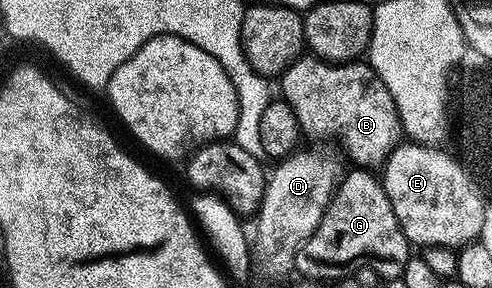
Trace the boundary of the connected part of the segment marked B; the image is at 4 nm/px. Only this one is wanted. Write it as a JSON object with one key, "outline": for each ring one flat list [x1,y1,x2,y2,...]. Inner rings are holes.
{"outline":[[302,56,280,75,280,82,280,97,295,112,302,135,306,139,330,138,338,142,354,167,384,167,394,148,402,145,403,131,395,100,391,100,391,92,387,92,372,66,364,61,334,64,316,56]]}

